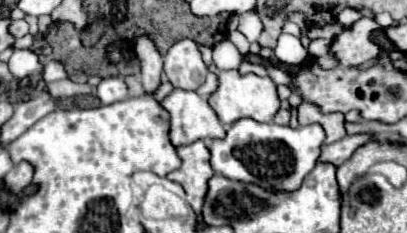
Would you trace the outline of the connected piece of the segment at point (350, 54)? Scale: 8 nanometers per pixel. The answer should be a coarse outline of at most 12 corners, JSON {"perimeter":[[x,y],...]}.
{"perimeter":[[361,18],[331,44],[345,66],[377,58],[371,40],[373,20]]}

